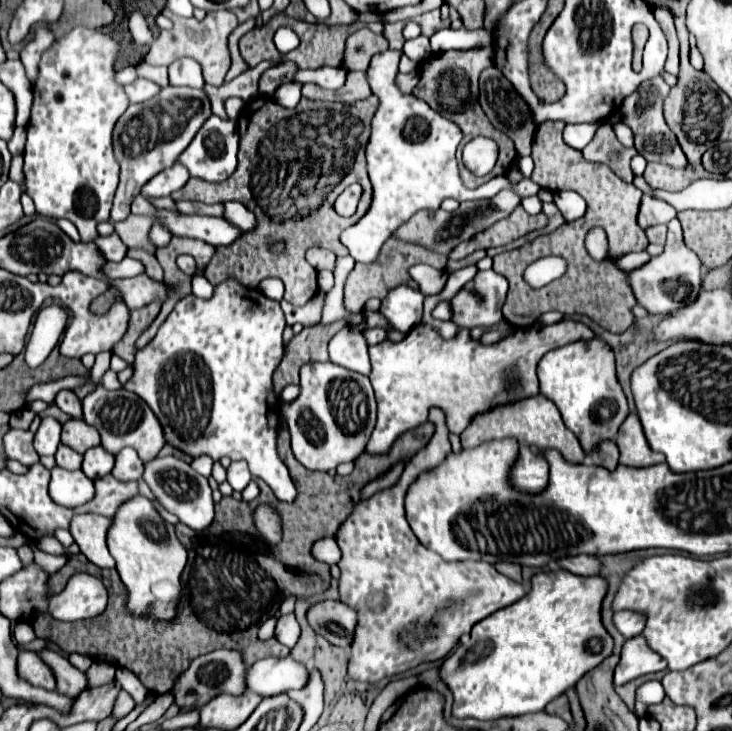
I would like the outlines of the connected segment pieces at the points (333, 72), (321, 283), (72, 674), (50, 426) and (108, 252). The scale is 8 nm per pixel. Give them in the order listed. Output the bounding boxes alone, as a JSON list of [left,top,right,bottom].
[[294,66,346,90],[317,270,334,292],[38,648,88,698],[34,416,62,456],[96,232,128,262]]

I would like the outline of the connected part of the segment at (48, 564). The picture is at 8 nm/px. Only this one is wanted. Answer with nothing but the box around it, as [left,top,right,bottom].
[26,540,66,574]

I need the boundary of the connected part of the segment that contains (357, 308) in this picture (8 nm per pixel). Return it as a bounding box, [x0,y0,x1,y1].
[344,240,448,312]

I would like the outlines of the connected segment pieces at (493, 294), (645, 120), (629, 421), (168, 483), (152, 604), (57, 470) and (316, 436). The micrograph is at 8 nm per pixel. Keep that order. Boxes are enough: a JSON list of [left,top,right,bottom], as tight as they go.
[[450,270,508,328],[620,76,688,166],[616,414,664,468],[144,456,214,530],[106,496,188,620],[50,466,94,508],[282,362,376,470]]

